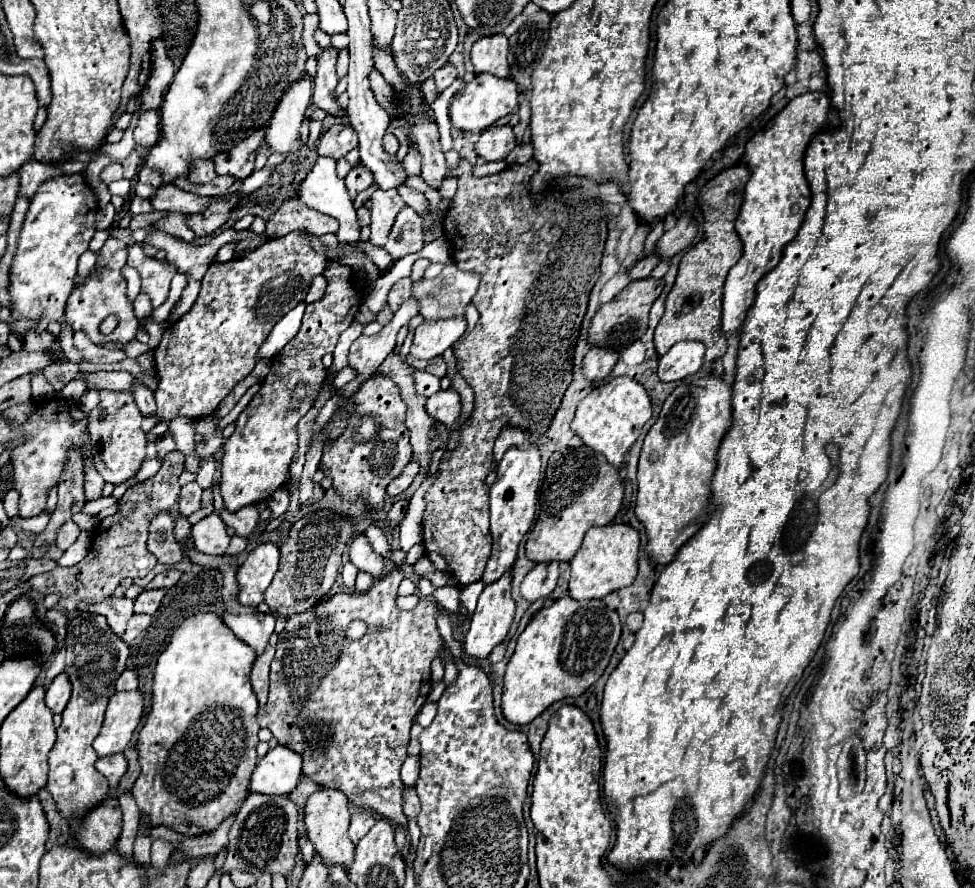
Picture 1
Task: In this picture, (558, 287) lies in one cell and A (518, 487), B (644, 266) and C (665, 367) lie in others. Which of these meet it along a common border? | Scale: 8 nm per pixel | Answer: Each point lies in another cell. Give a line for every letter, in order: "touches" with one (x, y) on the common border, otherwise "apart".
A: touches (489, 531)
B: apart
C: apart

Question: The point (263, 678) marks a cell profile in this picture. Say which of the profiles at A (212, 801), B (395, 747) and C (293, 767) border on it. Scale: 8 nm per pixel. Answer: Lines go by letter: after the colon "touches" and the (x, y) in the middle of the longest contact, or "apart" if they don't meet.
A: touches (251, 682)
B: touches (269, 678)
C: apart

